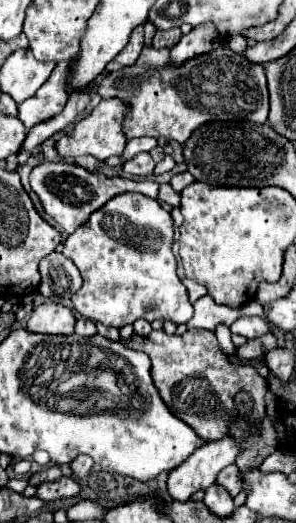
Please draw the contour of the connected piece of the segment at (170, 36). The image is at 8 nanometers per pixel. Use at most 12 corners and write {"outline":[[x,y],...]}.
{"outline":[[180,28],[156,30],[154,48],[172,48],[182,38]]}

